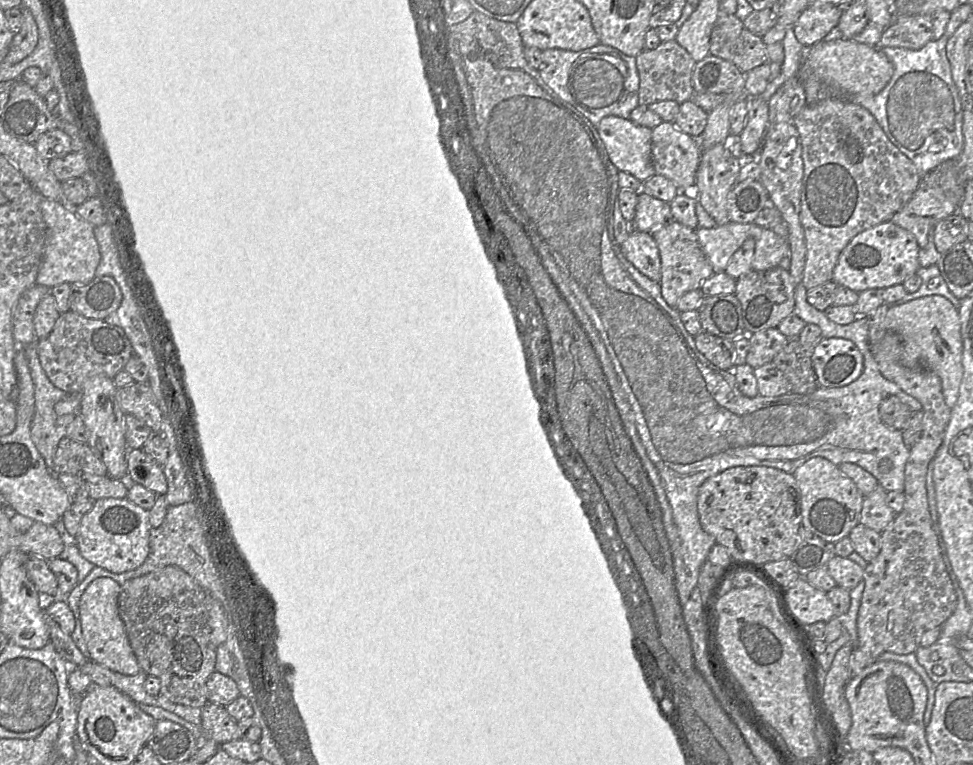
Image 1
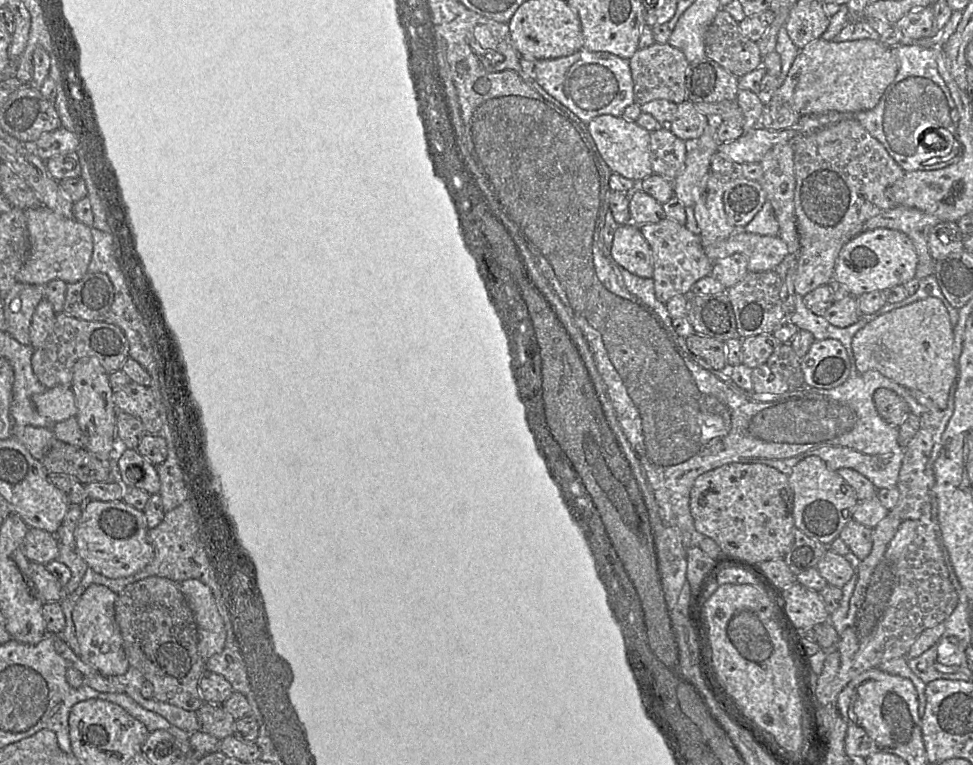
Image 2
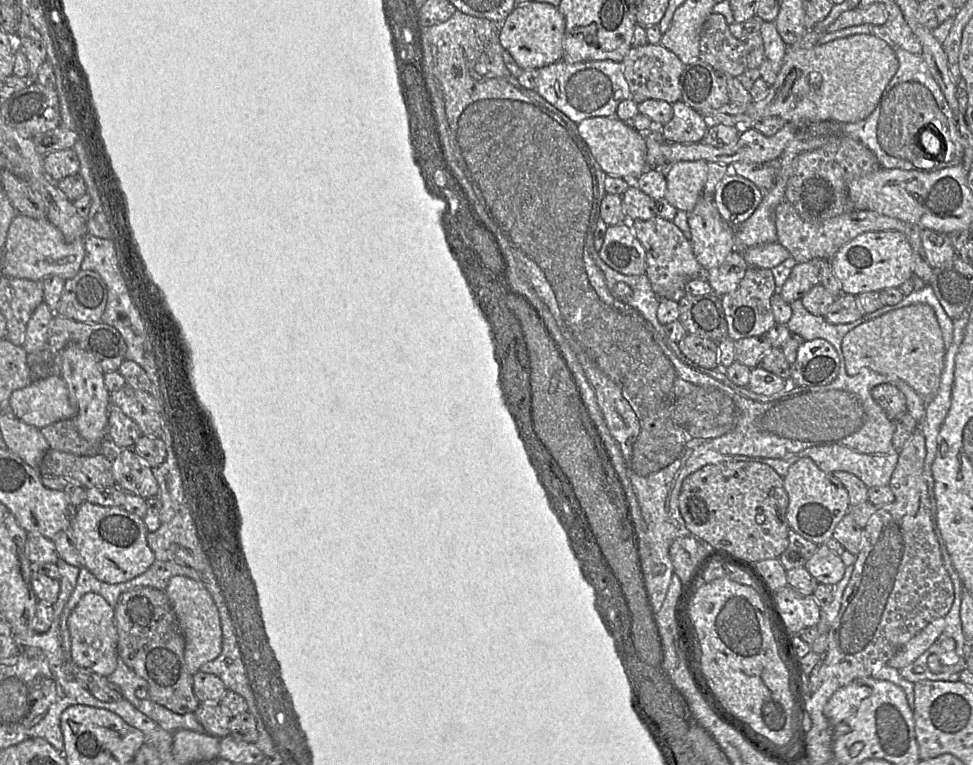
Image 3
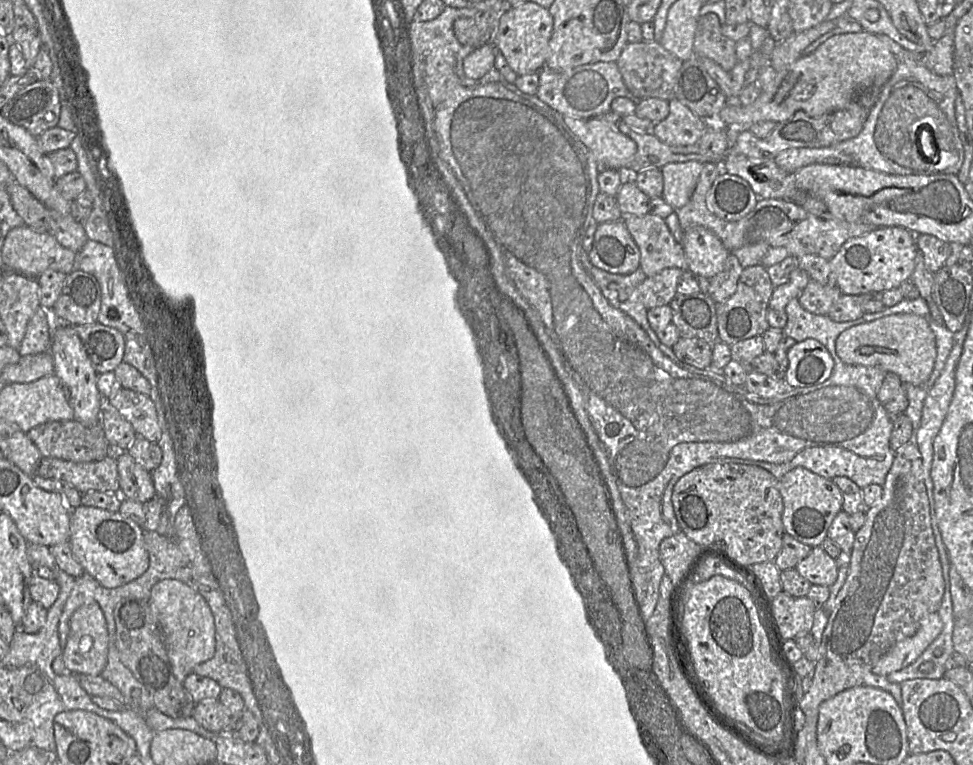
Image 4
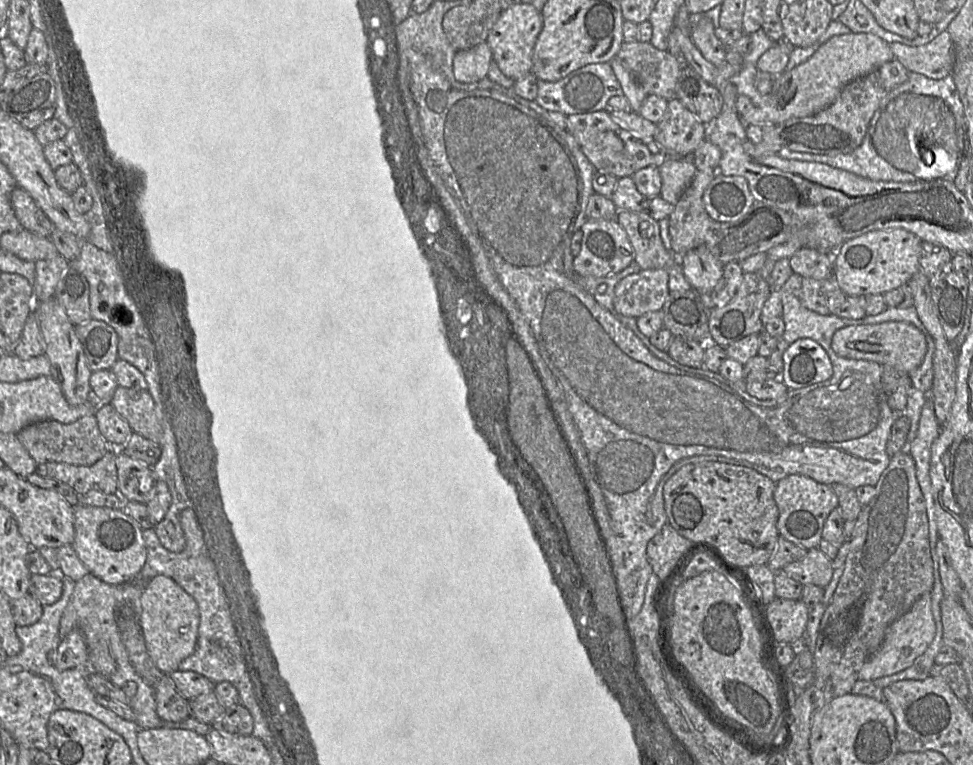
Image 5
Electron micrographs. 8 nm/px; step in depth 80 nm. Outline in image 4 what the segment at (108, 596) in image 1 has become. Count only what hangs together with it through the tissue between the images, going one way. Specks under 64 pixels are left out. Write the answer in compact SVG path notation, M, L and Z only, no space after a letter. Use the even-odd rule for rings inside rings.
M95 601L81 605L70 619L70 629L61 657L66 669L74 674L101 675L108 659L109 635L104 614Z

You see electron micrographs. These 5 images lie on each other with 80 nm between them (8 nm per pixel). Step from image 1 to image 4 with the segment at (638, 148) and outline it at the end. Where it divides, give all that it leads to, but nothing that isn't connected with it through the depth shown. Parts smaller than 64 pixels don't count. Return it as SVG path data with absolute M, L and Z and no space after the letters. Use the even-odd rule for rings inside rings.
M564 117L568 128L590 149L602 169L620 171L637 152L636 142L623 134L619 122Z

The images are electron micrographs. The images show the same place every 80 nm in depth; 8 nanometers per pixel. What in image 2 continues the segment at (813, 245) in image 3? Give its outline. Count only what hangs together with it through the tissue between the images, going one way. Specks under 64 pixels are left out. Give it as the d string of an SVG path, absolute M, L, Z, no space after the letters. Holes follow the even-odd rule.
M895 206L870 218L864 224L864 231L888 228L905 233L912 241L918 256L918 263L932 263L929 253L928 236L939 222L932 215L906 206Z

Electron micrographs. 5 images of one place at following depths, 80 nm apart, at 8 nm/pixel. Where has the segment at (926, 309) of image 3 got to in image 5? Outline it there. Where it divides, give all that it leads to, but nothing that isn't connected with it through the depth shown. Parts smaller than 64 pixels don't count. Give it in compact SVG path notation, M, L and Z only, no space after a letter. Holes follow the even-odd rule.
M887 321L877 324L850 325L838 329L832 337L831 346L839 356L889 364L907 373L919 367L927 352L925 334L909 322Z

